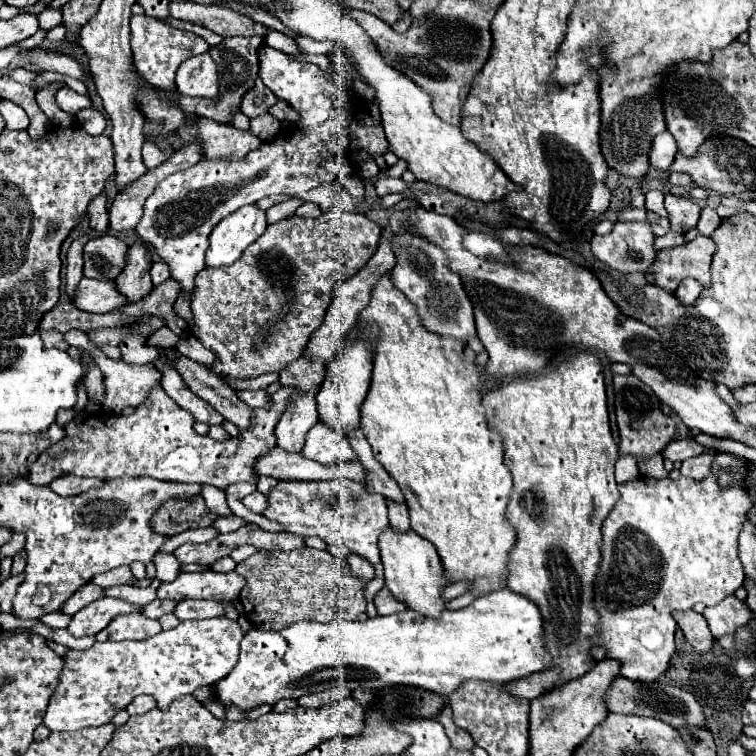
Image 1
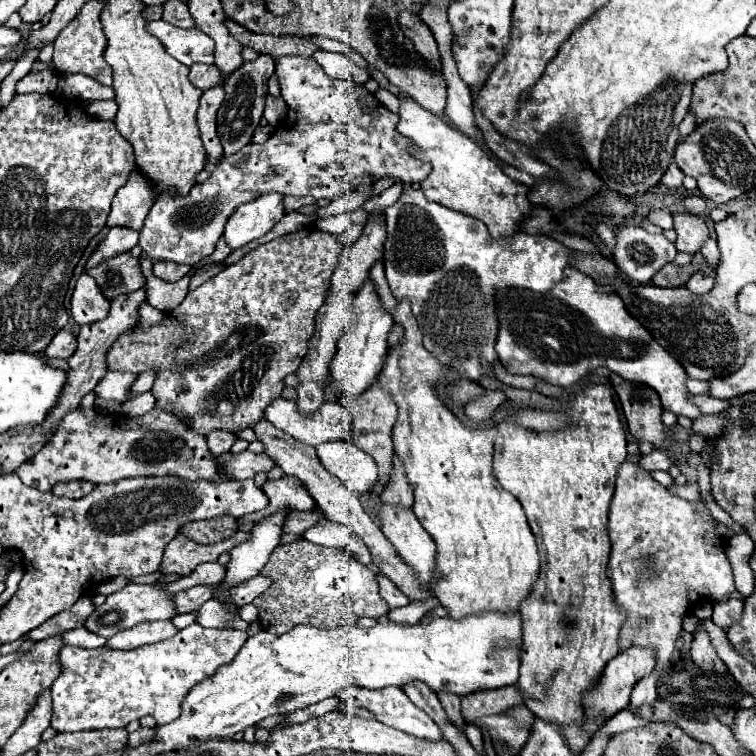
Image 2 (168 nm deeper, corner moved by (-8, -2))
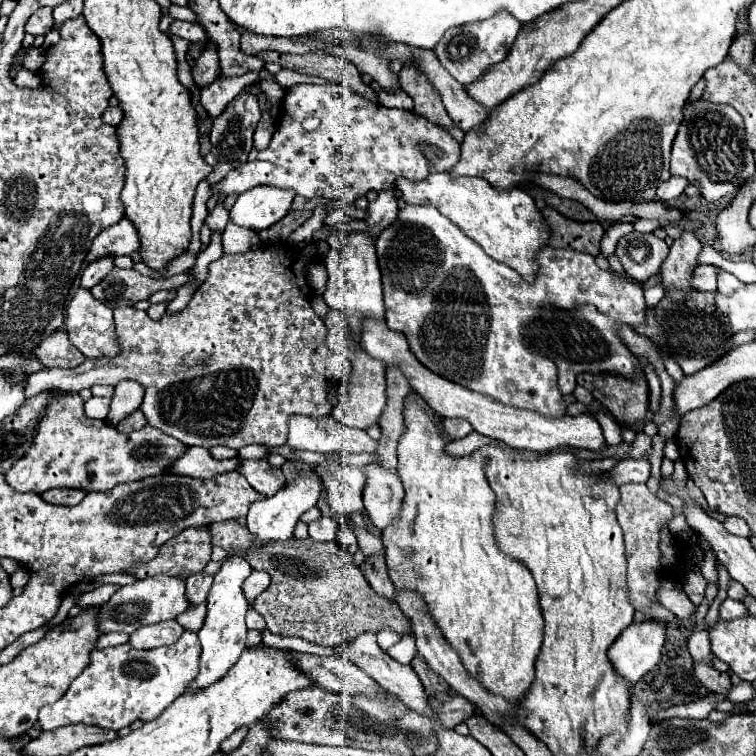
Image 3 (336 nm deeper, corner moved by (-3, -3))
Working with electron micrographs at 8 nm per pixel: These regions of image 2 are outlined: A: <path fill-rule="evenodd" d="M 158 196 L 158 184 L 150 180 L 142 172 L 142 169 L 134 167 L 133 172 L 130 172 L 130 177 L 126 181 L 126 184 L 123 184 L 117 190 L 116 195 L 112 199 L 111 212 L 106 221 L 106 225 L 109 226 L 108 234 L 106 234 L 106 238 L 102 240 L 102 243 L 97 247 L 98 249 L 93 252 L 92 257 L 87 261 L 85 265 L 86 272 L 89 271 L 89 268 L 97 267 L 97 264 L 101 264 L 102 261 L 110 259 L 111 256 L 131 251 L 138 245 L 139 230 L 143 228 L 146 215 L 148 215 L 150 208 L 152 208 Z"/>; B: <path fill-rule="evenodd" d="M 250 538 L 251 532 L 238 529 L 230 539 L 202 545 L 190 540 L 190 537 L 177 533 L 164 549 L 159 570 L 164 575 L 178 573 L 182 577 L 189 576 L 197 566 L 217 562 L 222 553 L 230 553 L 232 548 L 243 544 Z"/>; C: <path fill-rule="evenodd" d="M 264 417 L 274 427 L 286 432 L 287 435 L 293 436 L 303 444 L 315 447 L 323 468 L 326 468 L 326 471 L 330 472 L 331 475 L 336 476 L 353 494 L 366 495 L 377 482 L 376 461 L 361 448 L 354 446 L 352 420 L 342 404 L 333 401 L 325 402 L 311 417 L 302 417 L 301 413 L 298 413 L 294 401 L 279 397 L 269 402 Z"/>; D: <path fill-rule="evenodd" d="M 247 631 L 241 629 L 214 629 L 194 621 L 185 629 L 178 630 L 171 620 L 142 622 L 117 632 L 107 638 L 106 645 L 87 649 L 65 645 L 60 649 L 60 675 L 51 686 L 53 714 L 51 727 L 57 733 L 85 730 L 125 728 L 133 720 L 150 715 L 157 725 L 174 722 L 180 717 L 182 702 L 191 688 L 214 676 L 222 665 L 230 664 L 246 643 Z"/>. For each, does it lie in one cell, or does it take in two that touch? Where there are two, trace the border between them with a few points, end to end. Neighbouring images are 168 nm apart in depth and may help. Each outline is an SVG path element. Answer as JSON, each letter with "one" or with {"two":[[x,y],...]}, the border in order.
{"A":{"two":[[109,227],[129,226],[138,231]]},"B":"one","C":{"two":[[352,443],[344,439],[327,439],[315,447]]},"D":{"two":[[179,630],[166,639],[146,643],[131,649],[112,648],[106,645]]}}

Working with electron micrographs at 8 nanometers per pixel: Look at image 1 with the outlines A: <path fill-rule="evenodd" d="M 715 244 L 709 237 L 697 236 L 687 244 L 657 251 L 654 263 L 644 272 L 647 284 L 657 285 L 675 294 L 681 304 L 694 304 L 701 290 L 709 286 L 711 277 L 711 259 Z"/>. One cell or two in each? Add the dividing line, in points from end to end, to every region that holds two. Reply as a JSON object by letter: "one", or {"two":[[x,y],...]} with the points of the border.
{"A":{"two":[[703,287],[694,277],[688,276],[679,282],[673,293]]}}

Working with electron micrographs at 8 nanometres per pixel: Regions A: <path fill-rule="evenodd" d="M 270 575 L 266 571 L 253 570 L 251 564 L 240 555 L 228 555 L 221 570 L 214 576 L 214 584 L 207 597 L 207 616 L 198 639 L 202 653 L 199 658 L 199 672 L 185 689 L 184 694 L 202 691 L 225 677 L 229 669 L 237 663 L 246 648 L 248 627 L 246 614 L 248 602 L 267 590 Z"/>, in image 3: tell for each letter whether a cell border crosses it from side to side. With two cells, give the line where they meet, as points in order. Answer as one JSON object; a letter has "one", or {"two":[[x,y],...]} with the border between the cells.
{"A":{"two":[[253,570],[241,585],[242,593],[248,601]]}}

